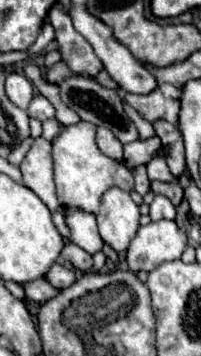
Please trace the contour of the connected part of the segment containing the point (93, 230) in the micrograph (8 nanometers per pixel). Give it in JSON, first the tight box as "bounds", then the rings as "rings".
{"bounds":[64,207,104,255],"rings":[[[64,207],[64,217],[66,217],[66,225],[70,229],[70,241],[72,243],[82,247],[90,255],[94,255],[96,251],[102,249],[104,241],[98,233],[94,213],[82,211],[78,207]]]}

